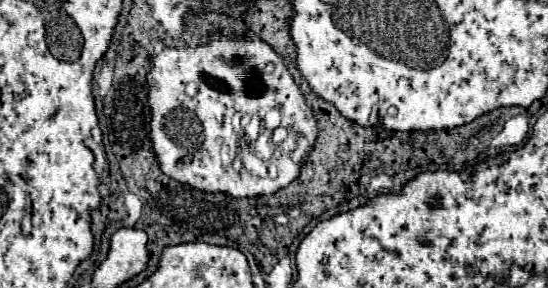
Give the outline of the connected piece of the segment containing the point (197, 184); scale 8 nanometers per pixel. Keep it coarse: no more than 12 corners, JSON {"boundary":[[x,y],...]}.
{"boundary":[[252,30],[168,46],[146,74],[160,170],[234,198],[274,194],[240,164],[240,130],[280,110],[318,128]]}

